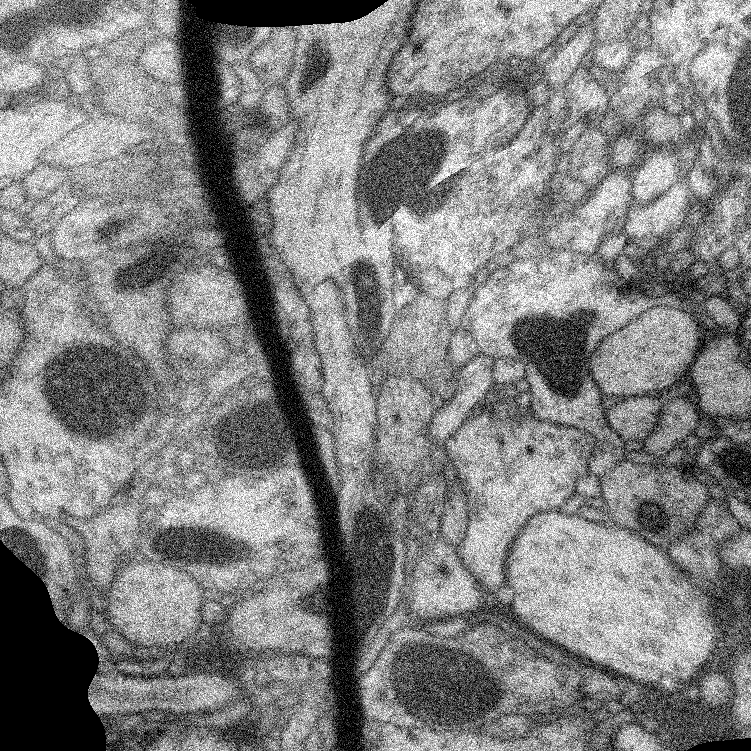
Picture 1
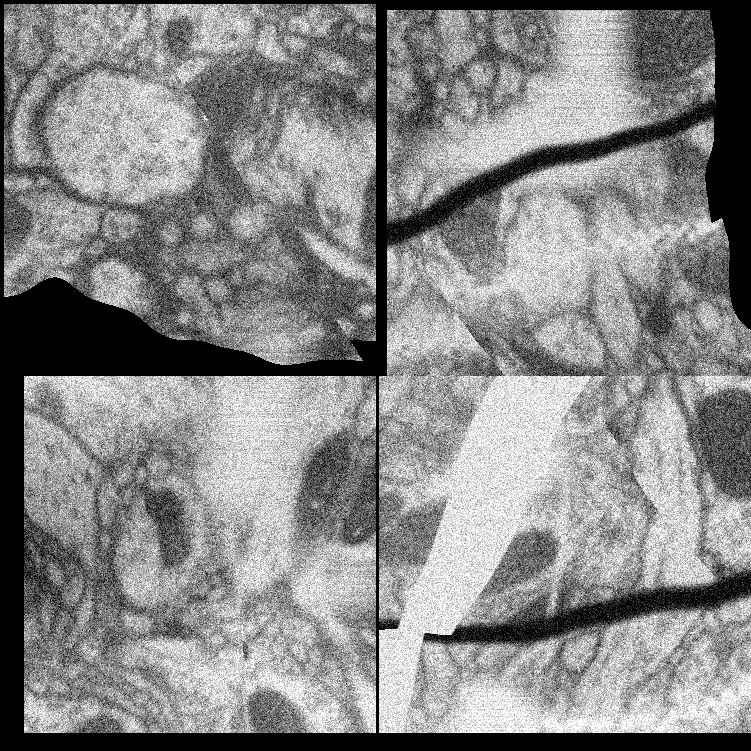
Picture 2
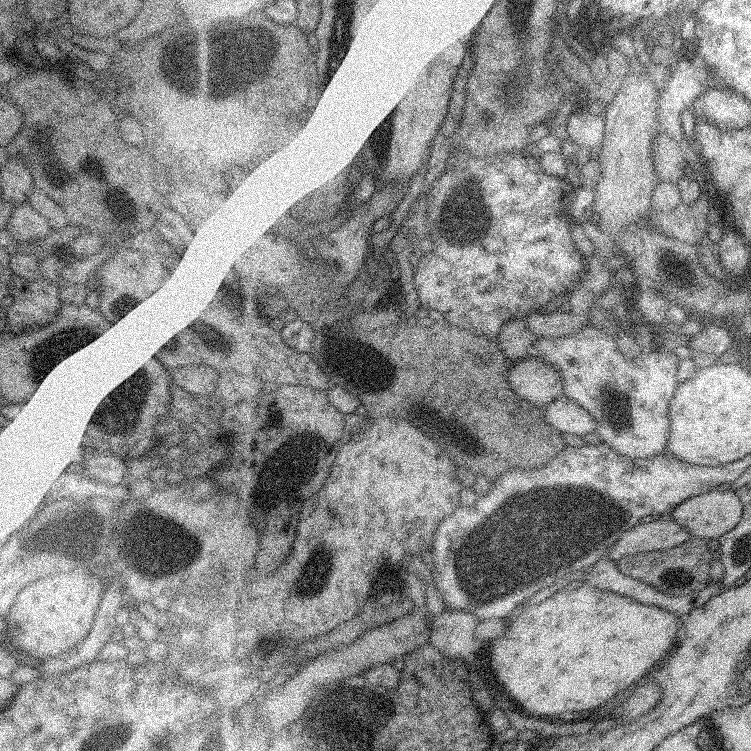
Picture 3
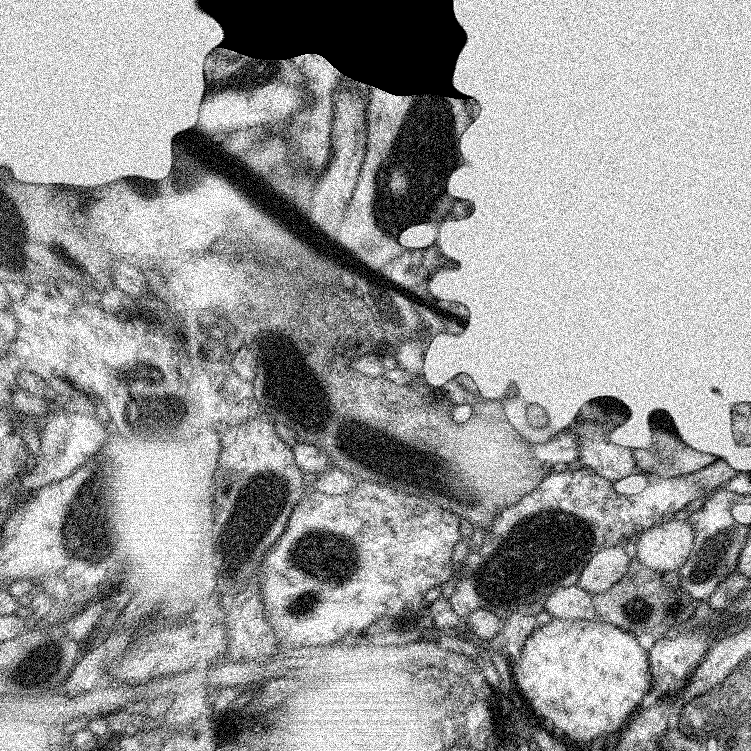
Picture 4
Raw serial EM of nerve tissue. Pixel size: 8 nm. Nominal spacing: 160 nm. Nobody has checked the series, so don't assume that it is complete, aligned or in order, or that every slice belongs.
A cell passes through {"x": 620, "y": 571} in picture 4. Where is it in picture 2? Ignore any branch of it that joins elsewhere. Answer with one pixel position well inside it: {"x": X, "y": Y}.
{"x": 617, "y": 316}

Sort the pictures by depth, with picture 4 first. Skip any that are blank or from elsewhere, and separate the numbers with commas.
4, 3, 1, 2

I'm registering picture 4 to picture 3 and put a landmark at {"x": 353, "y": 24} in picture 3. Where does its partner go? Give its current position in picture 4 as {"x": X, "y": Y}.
{"x": 312, "y": 129}

